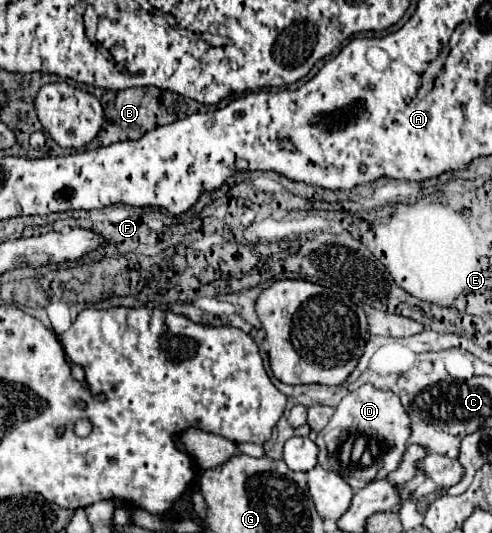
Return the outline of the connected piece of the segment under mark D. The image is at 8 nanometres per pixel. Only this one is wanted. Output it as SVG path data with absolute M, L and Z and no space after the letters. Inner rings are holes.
M365 384L355 392L347 394L339 402L333 418L319 432L315 440L315 444L319 446L317 464L325 470L337 472L339 476L345 478L345 482L353 490L357 490L361 484L385 478L389 472L393 472L399 466L407 448L409 434L411 434L411 420L399 402L399 396L389 390L383 392L373 388L371 384ZM329 440L337 442L337 448L333 452L329 452L327 448Z

